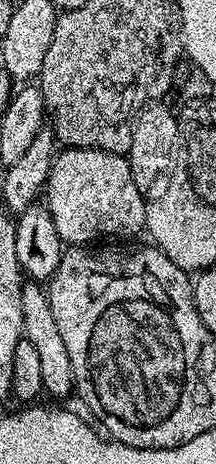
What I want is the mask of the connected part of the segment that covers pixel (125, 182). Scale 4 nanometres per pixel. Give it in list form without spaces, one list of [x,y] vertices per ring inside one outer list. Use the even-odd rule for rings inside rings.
[[[64,147],[56,155],[55,163],[45,183],[45,206],[51,211],[53,226],[60,240],[67,246],[87,246],[99,242],[102,236],[131,236],[144,227],[147,219],[147,204],[144,193],[133,182],[131,163],[126,156],[114,156],[100,148]]]

